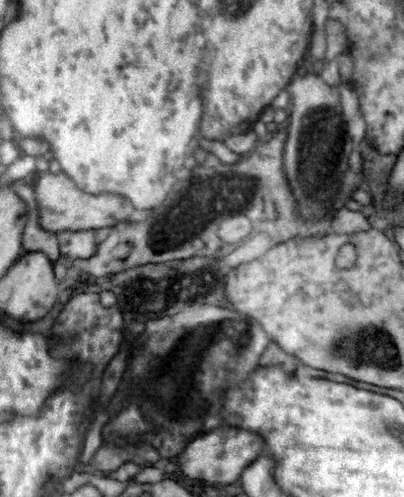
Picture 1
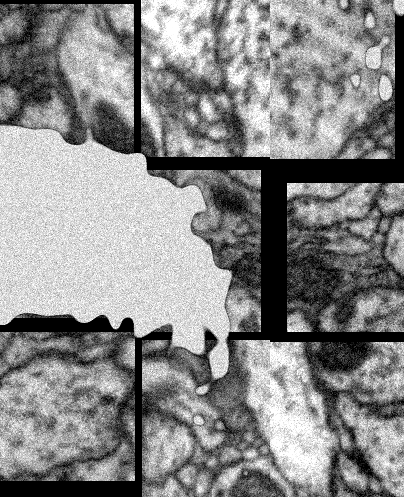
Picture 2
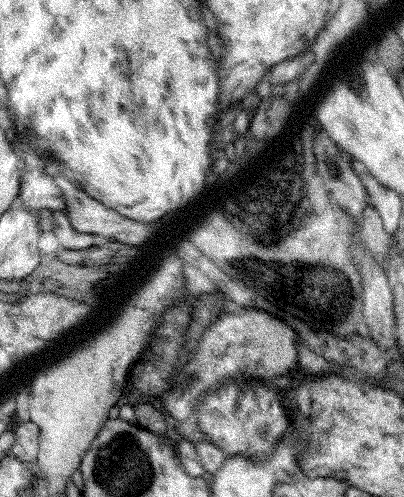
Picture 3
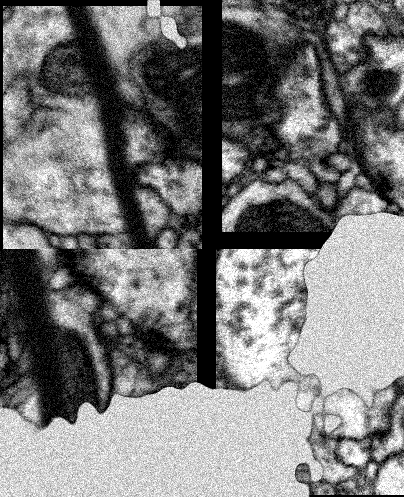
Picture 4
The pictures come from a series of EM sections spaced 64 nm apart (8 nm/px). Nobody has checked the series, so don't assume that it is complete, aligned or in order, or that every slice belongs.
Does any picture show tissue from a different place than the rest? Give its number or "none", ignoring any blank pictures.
none

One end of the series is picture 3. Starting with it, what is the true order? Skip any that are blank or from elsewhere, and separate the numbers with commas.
3, 2, 4, 1

